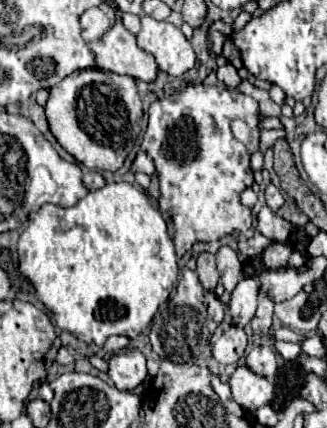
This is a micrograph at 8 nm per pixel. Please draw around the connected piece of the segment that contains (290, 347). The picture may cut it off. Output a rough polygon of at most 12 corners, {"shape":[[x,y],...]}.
{"shape":[[274,342],[284,360],[296,360],[300,348],[294,342]]}

